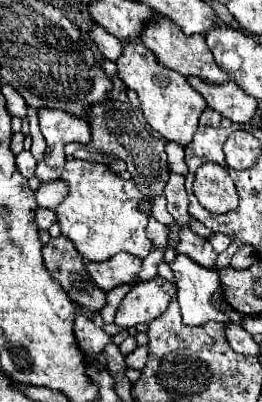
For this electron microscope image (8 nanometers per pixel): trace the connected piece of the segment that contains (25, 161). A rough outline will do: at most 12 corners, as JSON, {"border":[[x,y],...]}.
{"border":[[31,152],[17,156],[19,172],[25,178],[35,176],[37,160]]}

